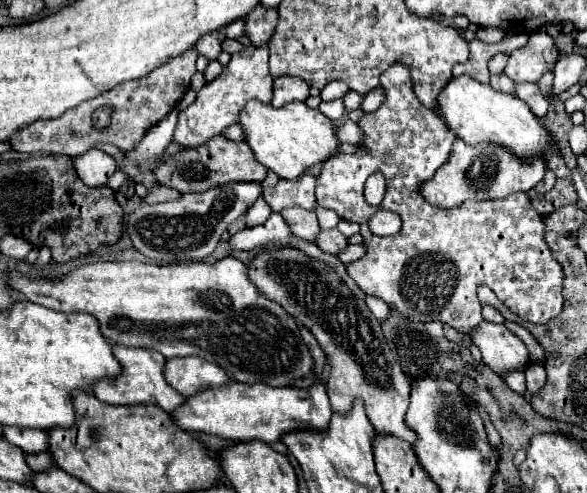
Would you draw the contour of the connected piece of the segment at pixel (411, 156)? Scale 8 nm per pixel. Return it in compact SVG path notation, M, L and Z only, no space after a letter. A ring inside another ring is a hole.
M394 63L380 75L380 85L386 91L386 101L378 111L366 113L360 121L360 127L364 131L362 151L356 155L338 155L334 159L328 159L316 181L316 201L320 207L336 211L338 217L344 221L360 223L360 233L364 235L368 253L362 259L346 265L348 275L366 295L382 299L408 319L418 323L440 321L464 335L470 335L484 321L476 297L478 285L490 285L506 303L506 307L514 311L520 319L530 323L548 323L562 311L564 269L552 257L552 251L544 241L544 221L532 207L530 197L526 193L514 193L500 201L466 201L462 203L462 207L456 209L434 207L422 197L422 183L432 179L436 169L446 163L456 135L448 129L442 117L438 117L434 111L426 109L418 101L410 77L410 67L404 63ZM374 171L384 173L388 187L378 207L368 205L362 197L364 183ZM380 209L394 211L402 217L400 233L392 237L378 237L370 231L368 221Z

